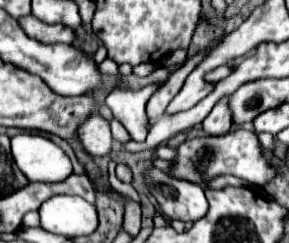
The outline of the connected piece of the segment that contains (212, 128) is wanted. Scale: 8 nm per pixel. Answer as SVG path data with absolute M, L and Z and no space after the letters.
M222 98L212 112L206 116L206 120L202 122L204 132L212 134L212 136L222 136L226 132L232 130L232 116L230 116L230 108L228 108L228 98Z

